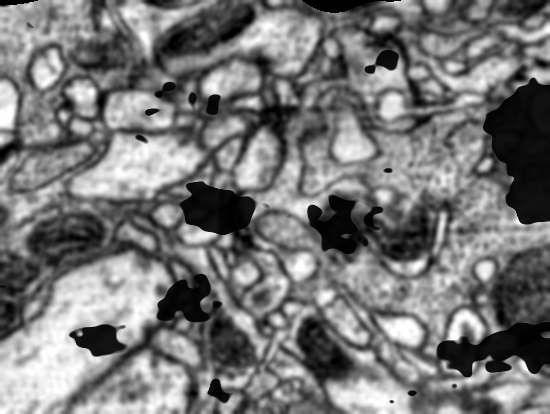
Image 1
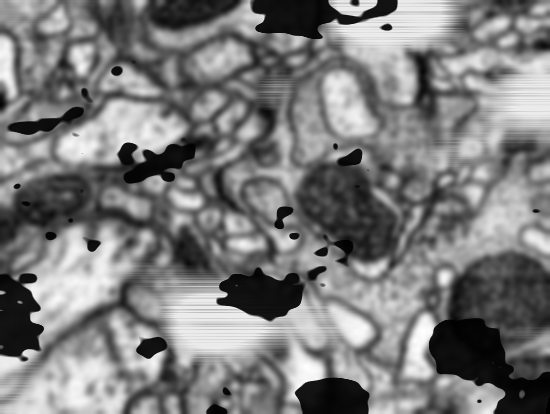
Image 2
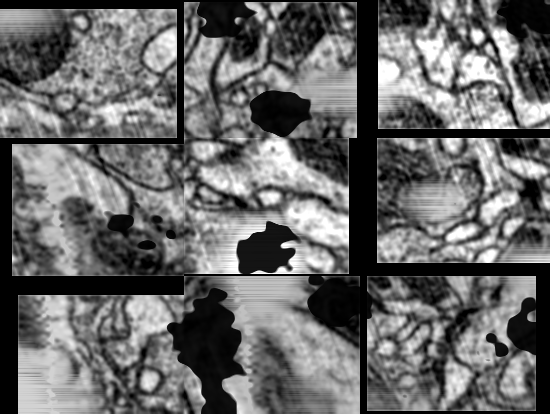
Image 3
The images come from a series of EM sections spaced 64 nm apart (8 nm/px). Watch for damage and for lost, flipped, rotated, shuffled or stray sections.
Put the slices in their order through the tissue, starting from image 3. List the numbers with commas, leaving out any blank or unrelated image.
3, 2, 1

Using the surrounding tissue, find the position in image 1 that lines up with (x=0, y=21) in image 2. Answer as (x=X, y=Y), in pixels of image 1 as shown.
(x=0, y=67)

